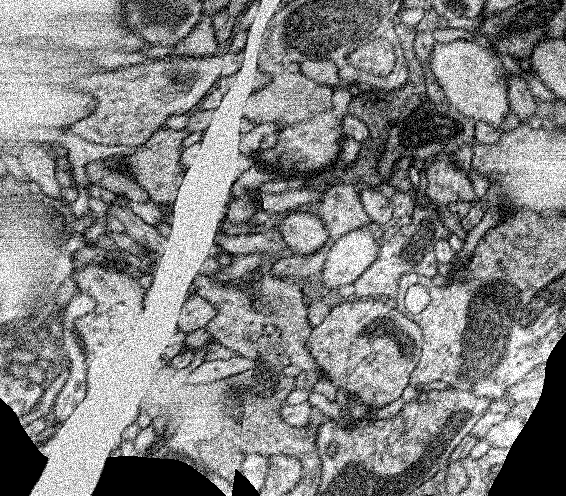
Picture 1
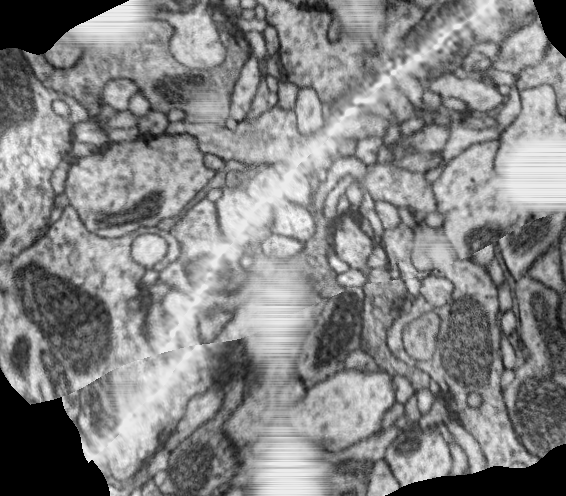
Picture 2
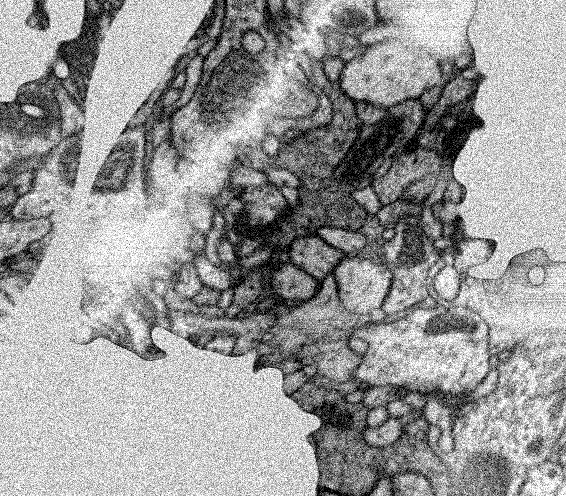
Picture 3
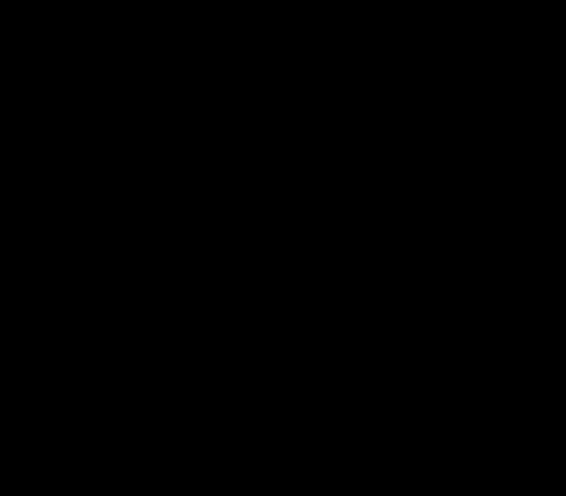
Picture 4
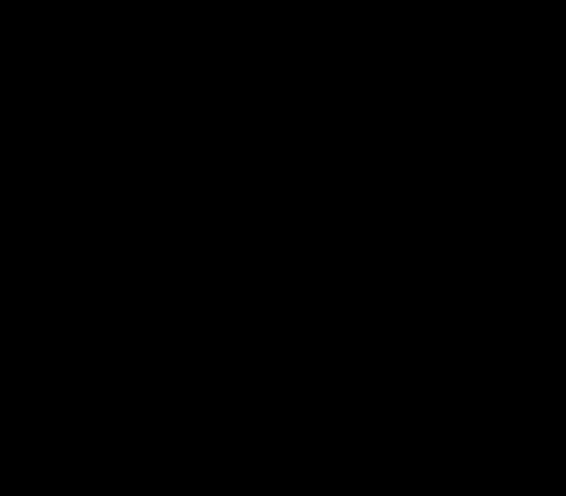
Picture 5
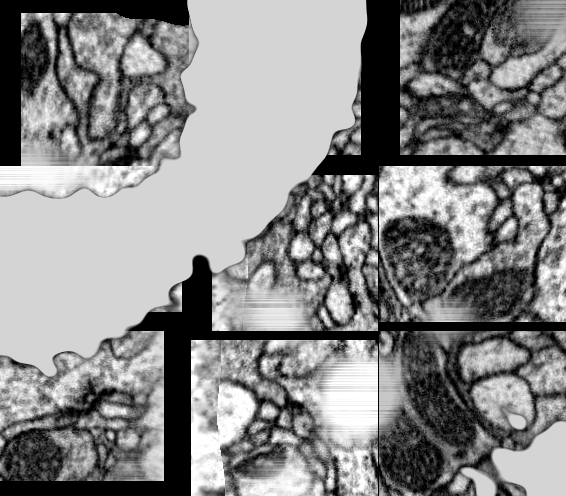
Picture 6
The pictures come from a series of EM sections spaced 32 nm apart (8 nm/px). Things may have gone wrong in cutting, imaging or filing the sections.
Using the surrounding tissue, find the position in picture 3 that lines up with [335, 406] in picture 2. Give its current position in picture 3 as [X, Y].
[403, 78]

